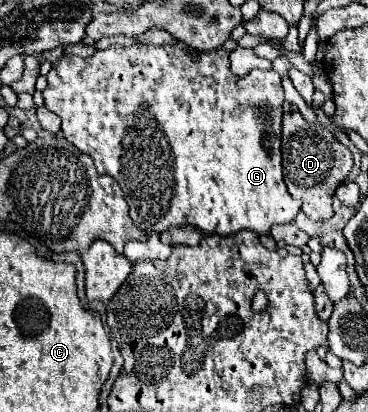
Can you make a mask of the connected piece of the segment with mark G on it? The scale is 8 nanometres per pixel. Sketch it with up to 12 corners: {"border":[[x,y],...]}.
{"border":[[63,54],[45,106],[135,226],[293,222],[275,70]]}

